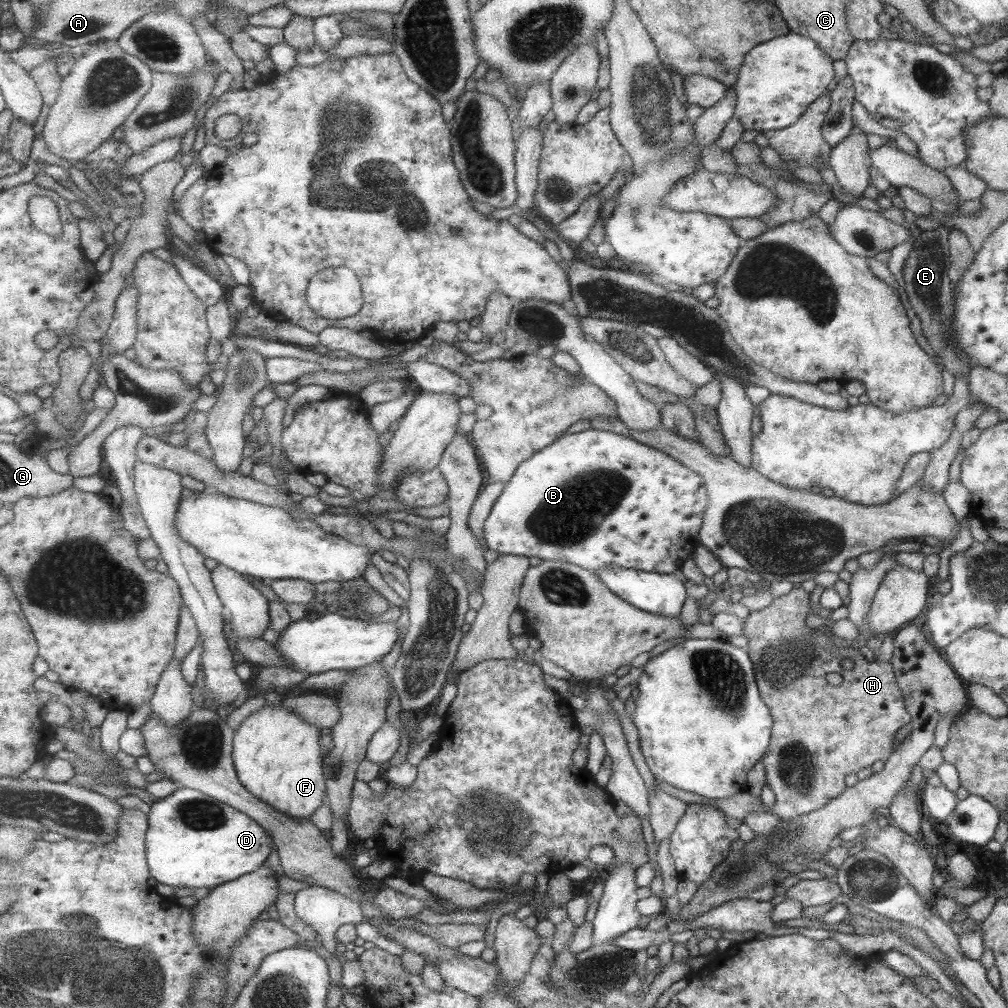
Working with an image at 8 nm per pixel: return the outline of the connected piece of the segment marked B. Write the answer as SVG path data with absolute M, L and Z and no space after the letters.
M593 430L568 434L563 436L553 446L538 452L533 458L524 462L518 473L508 483L504 494L488 517L485 526L485 538L489 548L502 552L504 555L516 554L520 556L538 556L544 561L566 561L586 567L597 573L598 569L613 569L622 567L625 569L645 570L662 574L679 574L684 561L690 557L695 546L699 545L698 533L703 525L703 518L708 507L707 488L703 484L703 478L690 471L672 456L637 442L628 436L620 436L608 430Z

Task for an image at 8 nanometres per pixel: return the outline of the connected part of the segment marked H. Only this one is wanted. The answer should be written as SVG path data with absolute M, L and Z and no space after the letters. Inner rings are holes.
M802 587L793 588L788 594L776 597L768 606L760 610L751 611L751 613L743 619L742 627L742 635L748 638L749 643L745 649L754 667L754 676L756 677L755 681L757 682L759 693L761 694L762 700L770 707L770 714L773 718L770 746L768 746L768 750L761 758L766 771L766 784L774 791L776 798L771 810L776 816L786 820L799 817L801 814L808 814L813 810L818 810L826 805L830 799L842 794L847 789L846 783L844 783L846 775L856 774L859 770L862 770L862 768L871 766L876 760L886 762L888 757L893 753L892 749L896 743L896 732L911 721L910 713L905 707L904 695L897 685L892 665L889 662L885 662L884 664L877 661L869 662L864 659L859 648L834 646L832 643L833 633L830 629L822 629L822 627L819 627L818 633L816 633L816 629L808 627L806 620L808 620L808 614L810 614L810 607L810 593L803 590ZM845 658L850 658L854 661L855 665L853 669L846 671L841 667L840 662ZM830 672L838 672L838 674L841 674L843 678L842 683L838 685L830 684L826 679Z

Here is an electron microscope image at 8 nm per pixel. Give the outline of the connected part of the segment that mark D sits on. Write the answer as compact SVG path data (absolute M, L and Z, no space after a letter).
M181 786L174 794L158 799L152 805L149 813L151 829L147 837L149 863L153 877L167 886L193 888L200 891L209 891L222 884L232 882L250 873L256 872L268 862L272 854L273 834L266 830L257 819L245 811L238 810L226 802L196 790Z

